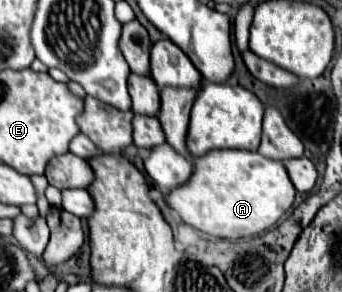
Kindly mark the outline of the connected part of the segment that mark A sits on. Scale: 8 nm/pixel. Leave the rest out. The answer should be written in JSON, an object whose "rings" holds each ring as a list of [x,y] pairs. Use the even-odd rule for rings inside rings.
{"rings":[[[222,149],[196,157],[190,179],[164,195],[166,205],[194,229],[220,239],[252,237],[268,231],[294,203],[296,189],[280,161],[254,151]]]}

